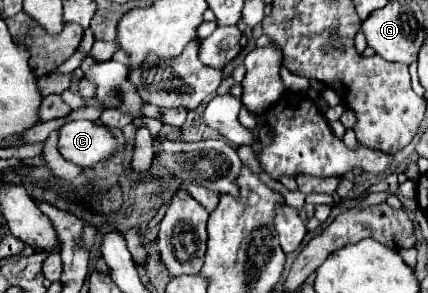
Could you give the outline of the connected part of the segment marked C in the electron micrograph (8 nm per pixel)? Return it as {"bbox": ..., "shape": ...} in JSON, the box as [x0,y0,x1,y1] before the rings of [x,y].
{"bbox":[57,121,117,167],"shape":[[[65,121],[59,127],[57,147],[67,161],[79,167],[93,167],[117,151],[109,129],[95,121]]]}

